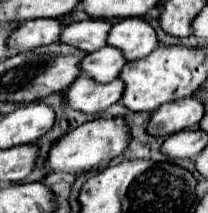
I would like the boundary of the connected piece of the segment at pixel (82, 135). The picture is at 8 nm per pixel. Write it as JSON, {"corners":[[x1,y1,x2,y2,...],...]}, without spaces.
{"corners":[[99,117,93,121,83,123,81,127,69,131,65,137,57,139,53,145,53,151,49,151,47,157,47,169,51,173,55,171,69,171,69,173,87,173,93,169,107,167,111,159,121,155,125,147,129,145,129,127,125,127,125,119,117,117]]}

